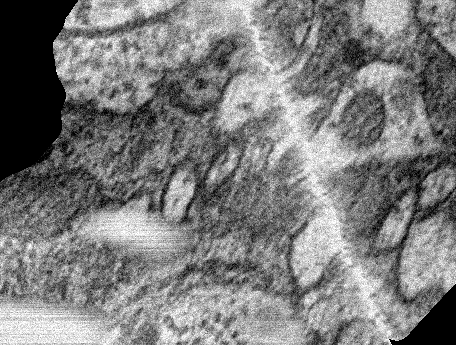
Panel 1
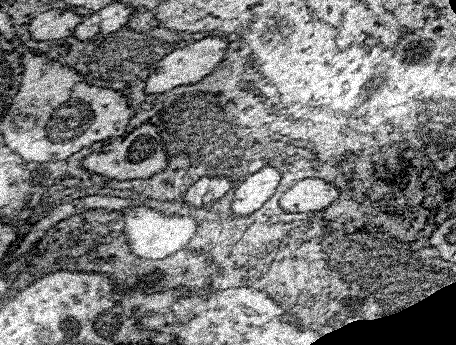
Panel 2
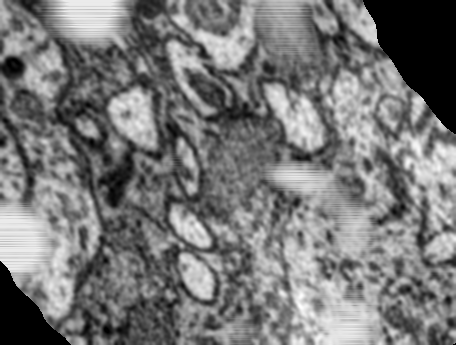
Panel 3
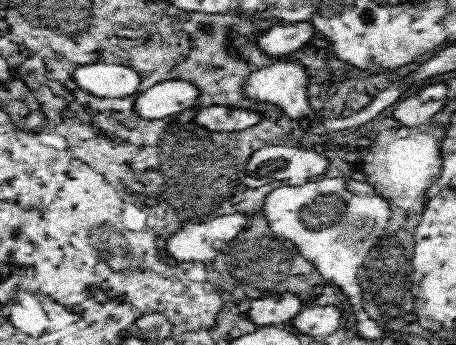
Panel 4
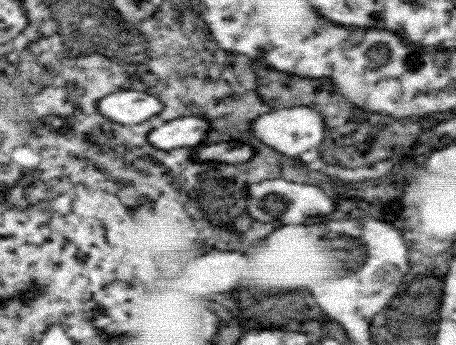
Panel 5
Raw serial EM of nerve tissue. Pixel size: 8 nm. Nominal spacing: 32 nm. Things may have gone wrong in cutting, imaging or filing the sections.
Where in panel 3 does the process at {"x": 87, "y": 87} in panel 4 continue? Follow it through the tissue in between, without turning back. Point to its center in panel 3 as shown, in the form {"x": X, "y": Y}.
{"x": 200, "y": 280}

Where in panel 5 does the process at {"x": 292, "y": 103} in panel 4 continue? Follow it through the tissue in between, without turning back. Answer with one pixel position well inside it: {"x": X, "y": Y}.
{"x": 292, "y": 131}

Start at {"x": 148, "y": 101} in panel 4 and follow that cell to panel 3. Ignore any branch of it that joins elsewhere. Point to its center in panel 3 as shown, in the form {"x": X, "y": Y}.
{"x": 186, "y": 224}

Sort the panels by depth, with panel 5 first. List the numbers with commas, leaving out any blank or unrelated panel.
5, 1, 2, 3, 4

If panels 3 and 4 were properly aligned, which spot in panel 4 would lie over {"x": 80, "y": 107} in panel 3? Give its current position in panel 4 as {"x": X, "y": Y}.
{"x": 303, "y": 47}

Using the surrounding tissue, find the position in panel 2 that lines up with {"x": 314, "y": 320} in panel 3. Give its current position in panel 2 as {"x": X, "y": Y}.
{"x": 380, "y": 99}

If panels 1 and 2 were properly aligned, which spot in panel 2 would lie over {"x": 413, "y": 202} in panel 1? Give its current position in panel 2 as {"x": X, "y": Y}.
{"x": 85, "y": 25}

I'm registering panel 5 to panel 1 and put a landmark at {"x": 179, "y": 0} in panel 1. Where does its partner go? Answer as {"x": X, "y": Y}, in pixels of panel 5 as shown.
{"x": 343, "y": 19}

